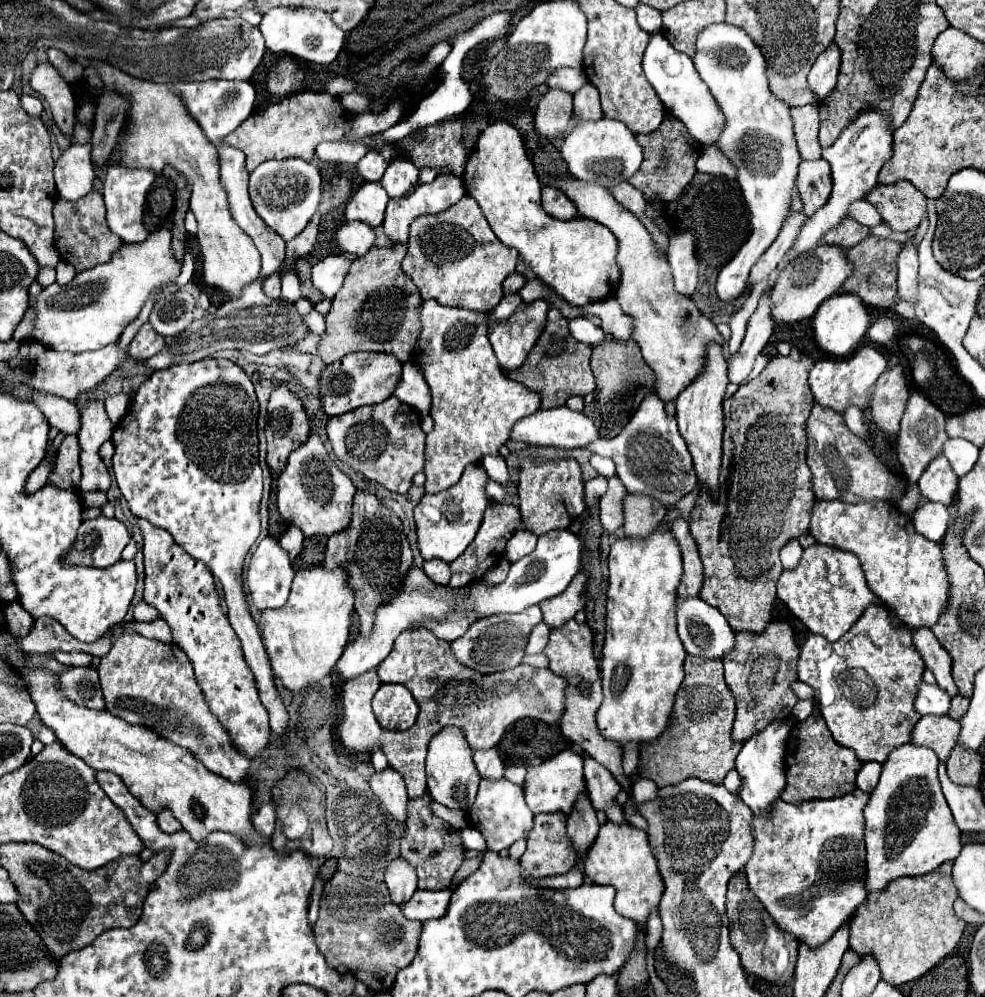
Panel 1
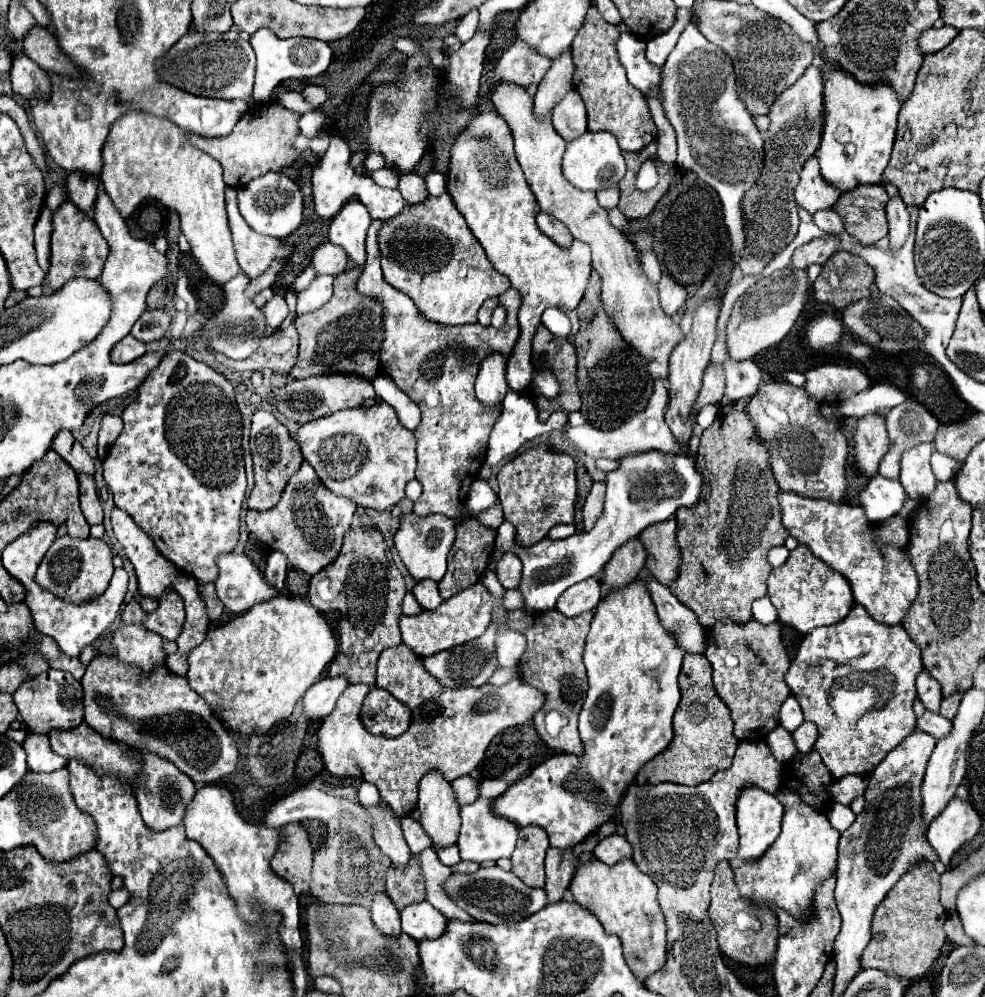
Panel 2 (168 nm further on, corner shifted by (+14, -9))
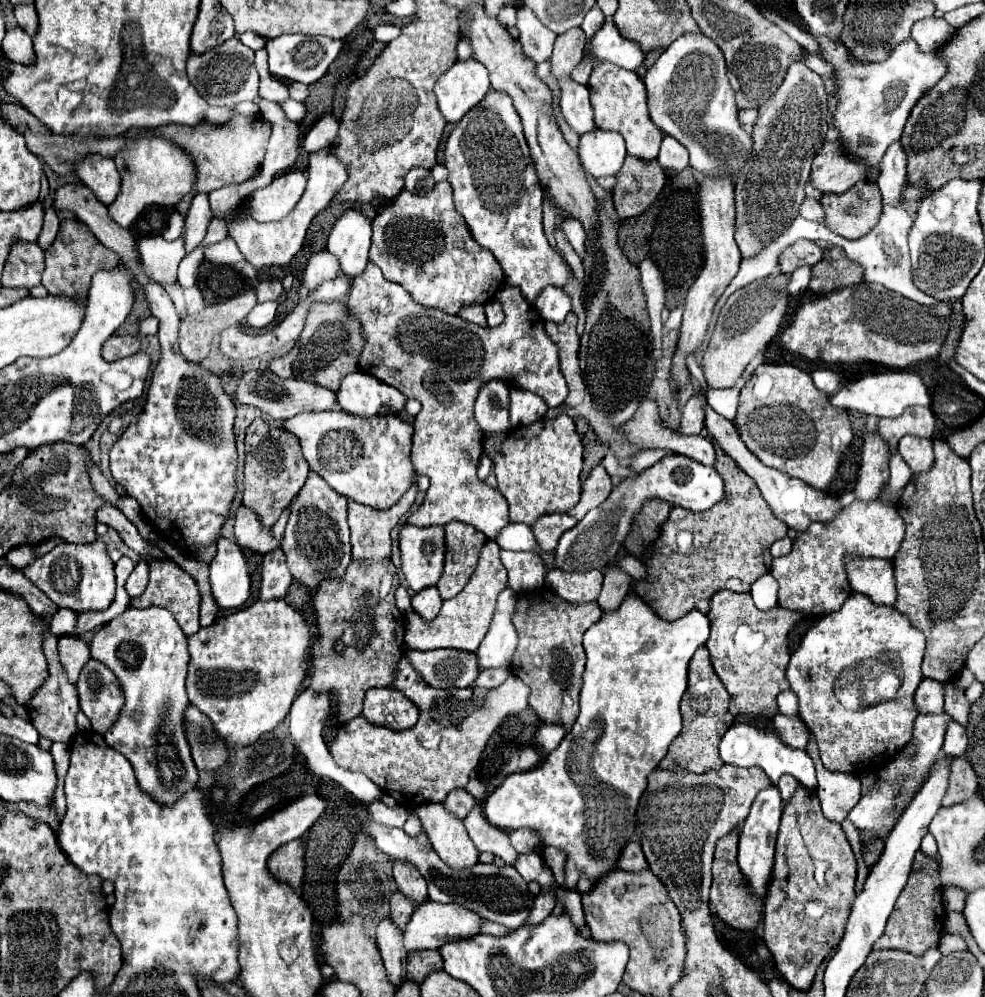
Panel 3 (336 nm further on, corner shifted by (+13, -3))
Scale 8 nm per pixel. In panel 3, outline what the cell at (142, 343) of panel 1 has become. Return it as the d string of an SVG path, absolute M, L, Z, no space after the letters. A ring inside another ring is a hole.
M110 336L102 346L102 358L114 362L118 358L132 356L140 350L140 340L136 336Z

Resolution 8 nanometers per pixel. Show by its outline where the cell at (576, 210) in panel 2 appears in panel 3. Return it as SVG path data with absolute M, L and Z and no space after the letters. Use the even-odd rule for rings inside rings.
M470 4L468 10L472 14L472 20L466 26L466 38L472 44L474 58L484 64L490 72L490 84L496 90L506 92L514 100L514 108L518 110L522 124L524 124L524 136L528 140L532 160L536 164L540 180L546 180L546 198L552 198L556 204L560 204L562 210L566 210L568 216L580 220L584 228L594 228L598 222L598 210L596 210L596 196L590 190L584 170L580 166L580 160L576 152L568 146L564 140L558 122L552 116L552 92L550 88L536 76L534 68L536 64L526 60L526 54L522 52L522 44L514 40L506 28L500 26L496 18L486 16L484 4Z

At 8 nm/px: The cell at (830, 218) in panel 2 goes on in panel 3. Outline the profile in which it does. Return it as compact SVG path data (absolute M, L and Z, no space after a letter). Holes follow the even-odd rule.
M806 198L802 204L800 204L800 216L806 218L806 220L816 220L816 222L822 222L824 220L824 208L818 200L812 200L812 198Z

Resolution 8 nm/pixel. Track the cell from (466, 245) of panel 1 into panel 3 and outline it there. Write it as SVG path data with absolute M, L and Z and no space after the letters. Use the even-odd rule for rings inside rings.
M446 180L438 182L424 196L400 190L400 194L378 212L372 230L370 262L382 270L386 280L404 286L422 306L458 314L462 306L492 300L504 284L504 272L496 258L476 244L466 222L458 216L452 202L452 188Z

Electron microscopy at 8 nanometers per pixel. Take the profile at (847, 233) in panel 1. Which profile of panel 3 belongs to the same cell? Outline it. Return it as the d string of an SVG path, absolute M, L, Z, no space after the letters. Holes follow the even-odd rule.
M798 240L780 254L780 258L778 258L780 272L786 274L786 272L796 270L798 266L814 266L822 260L822 254L824 254L824 250L818 248L814 242Z

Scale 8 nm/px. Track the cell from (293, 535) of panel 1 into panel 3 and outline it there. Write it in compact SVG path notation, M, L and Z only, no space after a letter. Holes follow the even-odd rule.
M280 548L268 552L262 560L262 586L260 598L262 600L278 600L284 598L292 584L292 576L286 566L286 556Z

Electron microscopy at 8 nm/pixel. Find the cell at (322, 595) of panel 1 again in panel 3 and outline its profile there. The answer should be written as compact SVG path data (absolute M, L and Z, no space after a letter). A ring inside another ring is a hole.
M284 600L254 602L248 608L232 612L222 620L216 618L208 628L200 628L194 636L188 638L190 666L186 678L186 690L190 704L206 714L224 740L226 746L250 746L262 734L272 732L290 712L290 706L300 690L300 684L308 670L308 652L312 648L314 634L304 622L300 612L288 606Z

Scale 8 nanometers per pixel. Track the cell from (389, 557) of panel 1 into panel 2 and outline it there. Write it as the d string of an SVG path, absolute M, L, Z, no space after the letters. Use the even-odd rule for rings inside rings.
M365 526L351 528L349 534L345 534L341 554L335 558L335 562L311 578L307 592L313 606L325 612L337 612L341 618L337 626L339 650L329 666L329 676L343 674L351 680L351 684L375 684L375 666L379 654L389 646L401 644L397 622L403 614L401 604L405 592L403 576L397 570L381 532Z

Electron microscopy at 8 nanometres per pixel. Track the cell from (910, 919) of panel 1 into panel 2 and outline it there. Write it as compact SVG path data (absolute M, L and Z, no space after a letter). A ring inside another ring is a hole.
M921 862L911 868L877 906L871 932L883 932L885 940L871 940L867 944L861 956L861 968L885 970L889 974L897 974L897 978L901 980L913 980L923 976L939 958L941 948L947 940L943 932L945 918L947 912L939 900L939 874L933 864Z

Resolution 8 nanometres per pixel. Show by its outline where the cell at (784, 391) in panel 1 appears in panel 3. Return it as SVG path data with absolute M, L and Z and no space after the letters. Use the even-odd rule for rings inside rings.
M716 442L714 446L718 452L714 468L724 478L726 492L728 492L726 500L716 504L708 512L690 512L686 508L672 508L666 524L662 526L658 540L652 546L644 548L642 552L642 562L646 566L646 578L632 582L632 592L638 598L642 598L664 620L678 620L686 616L692 608L706 614L710 608L712 594L724 588L732 592L750 592L750 586L762 574L770 572L770 564L772 564L770 546L776 540L784 538L788 532L788 526L780 518L774 516L774 512L762 498L754 480L750 480L750 476L742 472L738 464L734 464L734 460L730 460L730 456L726 456L726 452L722 452L722 448Z

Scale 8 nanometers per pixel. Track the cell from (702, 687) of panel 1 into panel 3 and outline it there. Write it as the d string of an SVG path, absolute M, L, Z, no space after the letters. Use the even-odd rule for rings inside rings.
M700 646L694 654L694 658L690 660L690 668L688 668L688 690L682 696L682 718L684 718L684 726L682 732L674 738L674 742L668 748L666 758L660 762L660 770L688 770L688 772L708 772L708 770L718 770L722 768L722 760L718 754L718 744L722 740L722 736L726 734L726 730L734 724L734 716L728 712L728 700L730 694L726 692L724 684L720 682L720 678L716 676L710 656L708 656L708 648Z

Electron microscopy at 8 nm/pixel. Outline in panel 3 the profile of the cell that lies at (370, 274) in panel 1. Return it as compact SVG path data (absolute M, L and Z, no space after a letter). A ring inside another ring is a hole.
M314 302L308 310L308 320L298 342L288 354L274 358L270 362L270 370L280 378L306 380L336 392L342 376L358 370L356 358L360 356L362 348L364 348L364 338L360 322L346 312L346 306L342 302L330 302L330 304Z

